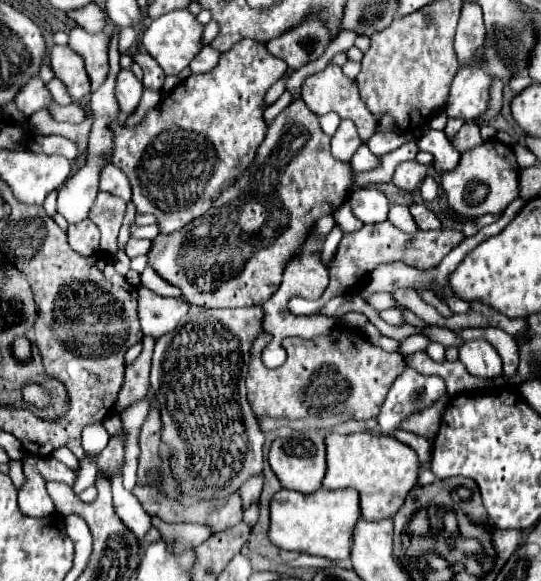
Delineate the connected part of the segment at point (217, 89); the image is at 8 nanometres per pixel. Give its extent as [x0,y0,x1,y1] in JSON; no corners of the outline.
[110,39,286,233]

